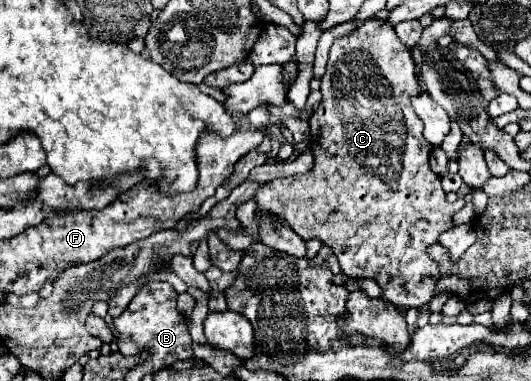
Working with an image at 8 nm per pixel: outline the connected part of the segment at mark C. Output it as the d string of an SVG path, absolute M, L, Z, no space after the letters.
M370 18L358 30L354 30L350 36L346 36L342 40L336 40L332 44L330 60L328 60L326 74L322 76L320 92L322 92L322 102L320 102L318 110L310 116L310 150L312 150L314 160L316 160L314 170L310 170L306 174L300 174L300 176L292 176L292 178L278 178L278 180L272 180L272 182L264 184L256 192L258 208L260 210L278 210L280 216L284 218L284 224L288 228L292 228L294 232L298 232L298 236L322 240L326 246L332 248L332 254L338 258L340 268L348 278L374 278L384 288L384 298L390 300L392 304L402 306L402 308L426 306L434 298L436 282L438 282L438 276L440 276L438 264L434 264L434 260L430 258L428 248L438 242L438 236L444 230L452 228L452 216L456 214L456 210L460 206L450 204L446 200L446 194L440 186L440 176L436 176L428 166L428 154L430 154L432 146L422 134L422 120L418 120L414 108L410 108L410 98L414 98L416 92L422 92L422 86L420 86L420 82L416 78L416 70L414 70L414 60L412 60L408 48L398 40L392 26Z

